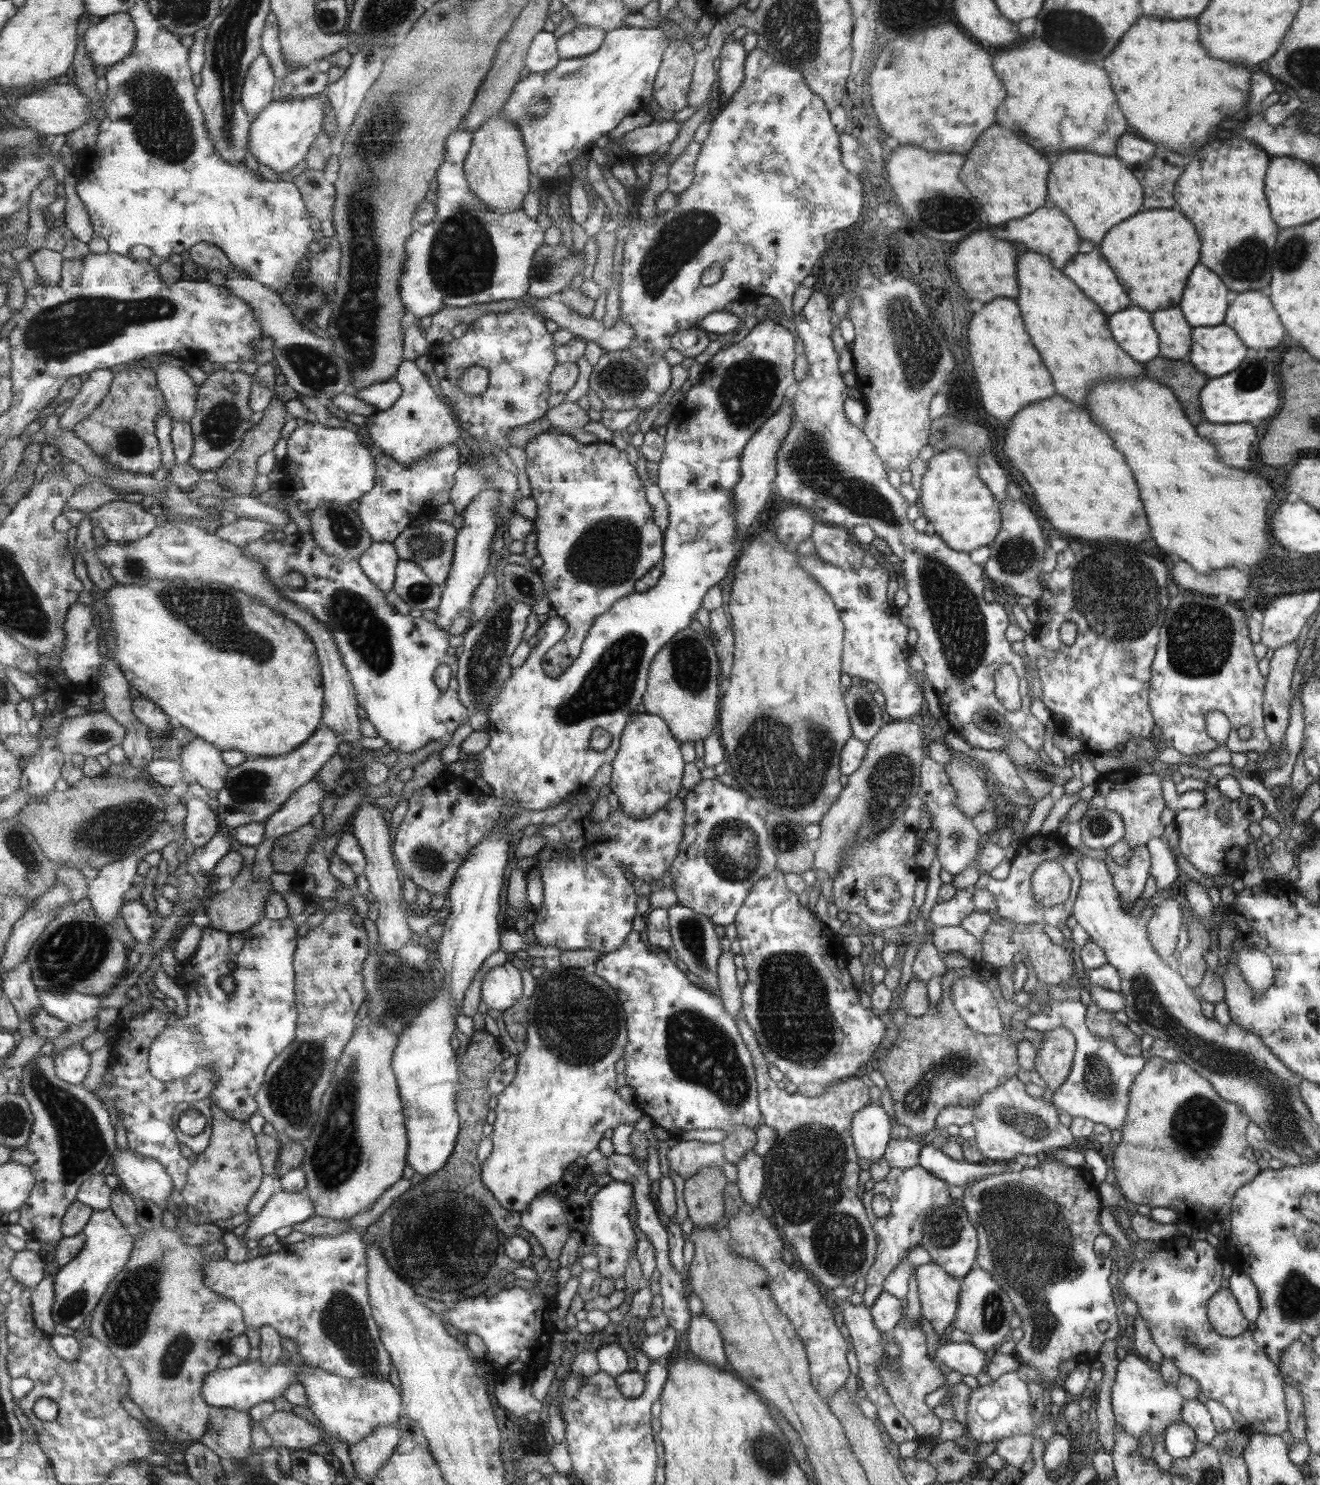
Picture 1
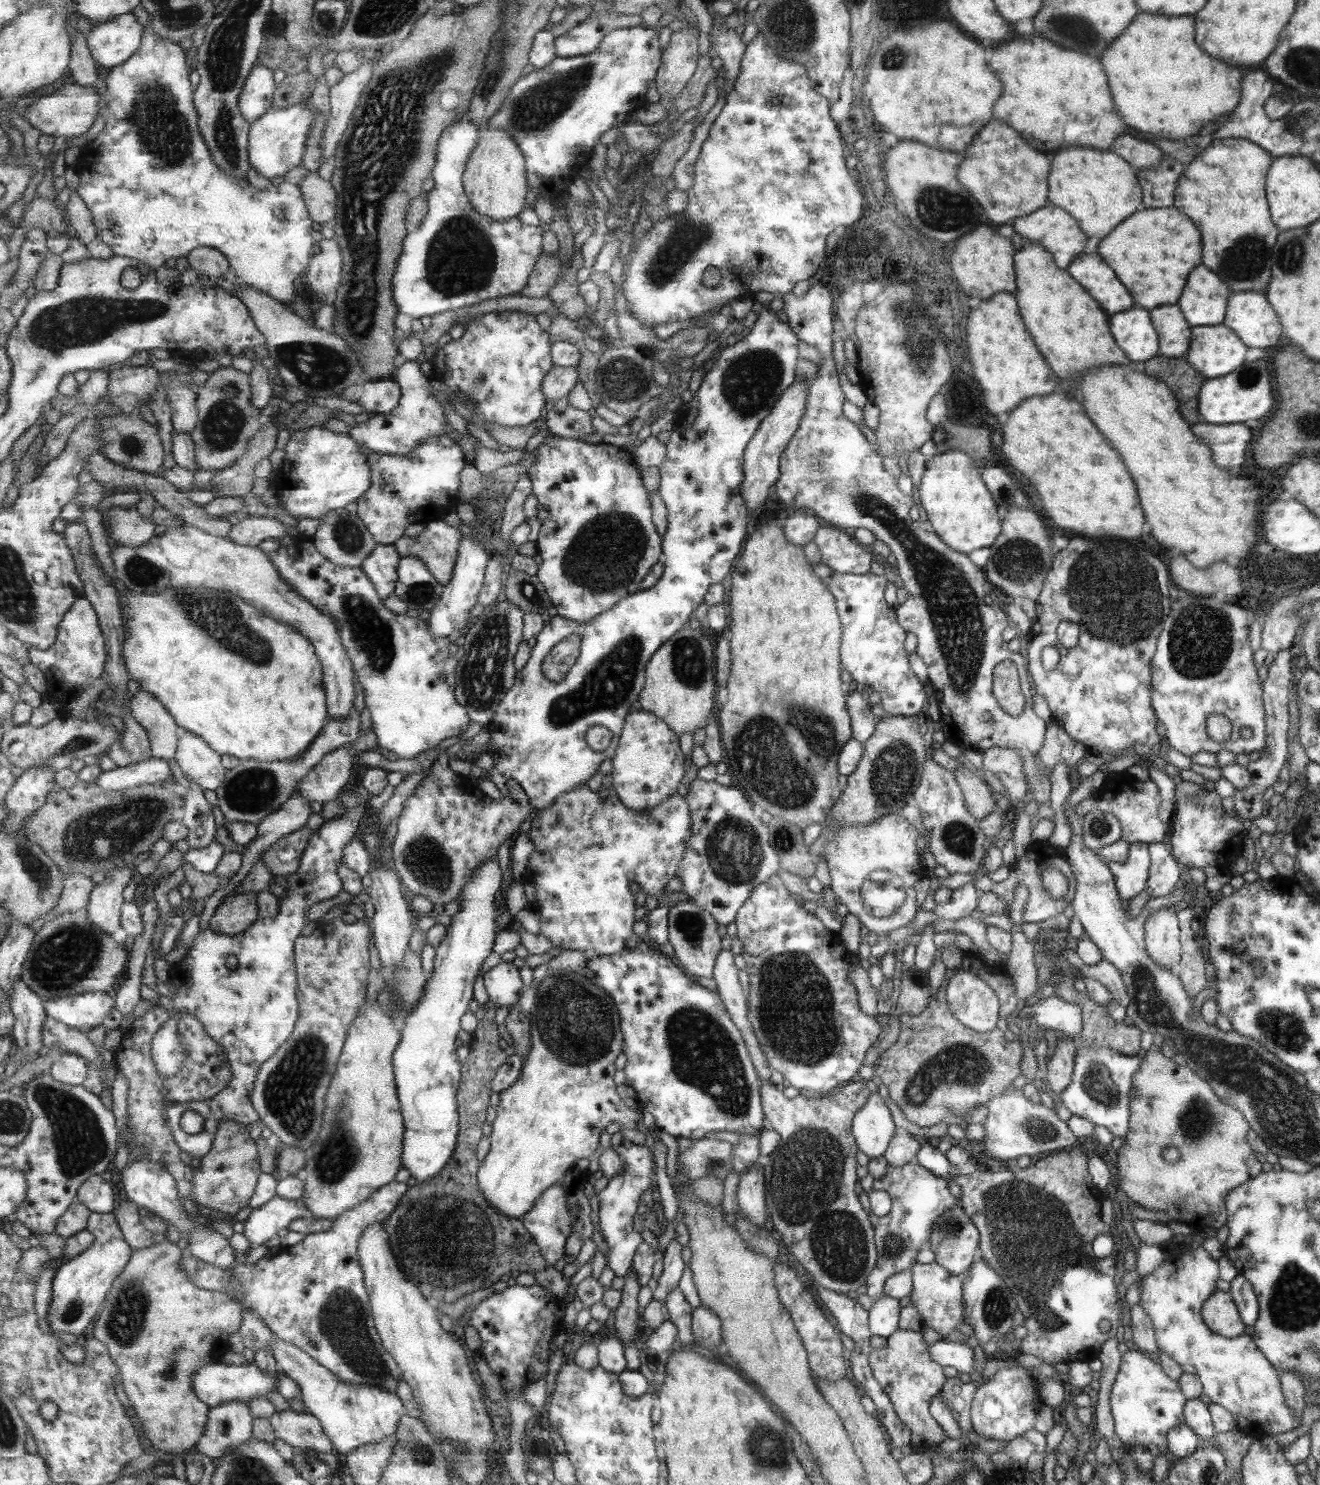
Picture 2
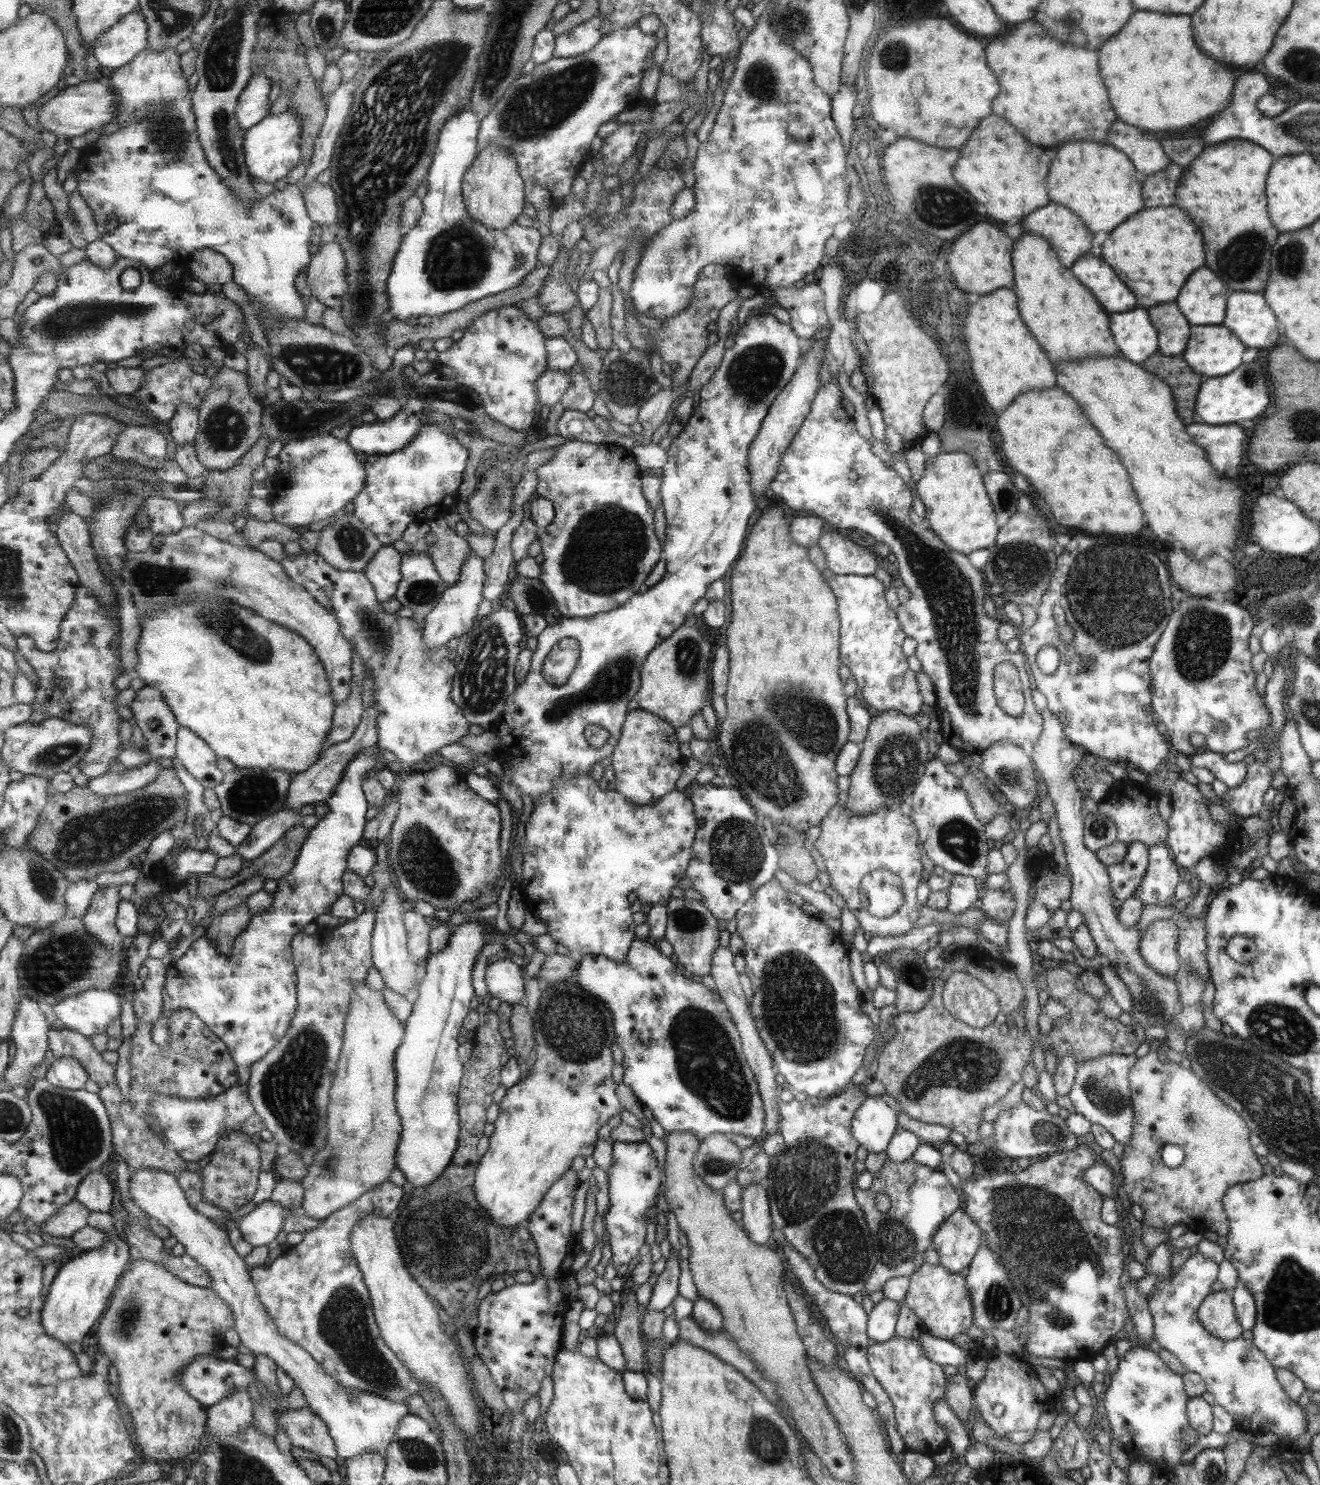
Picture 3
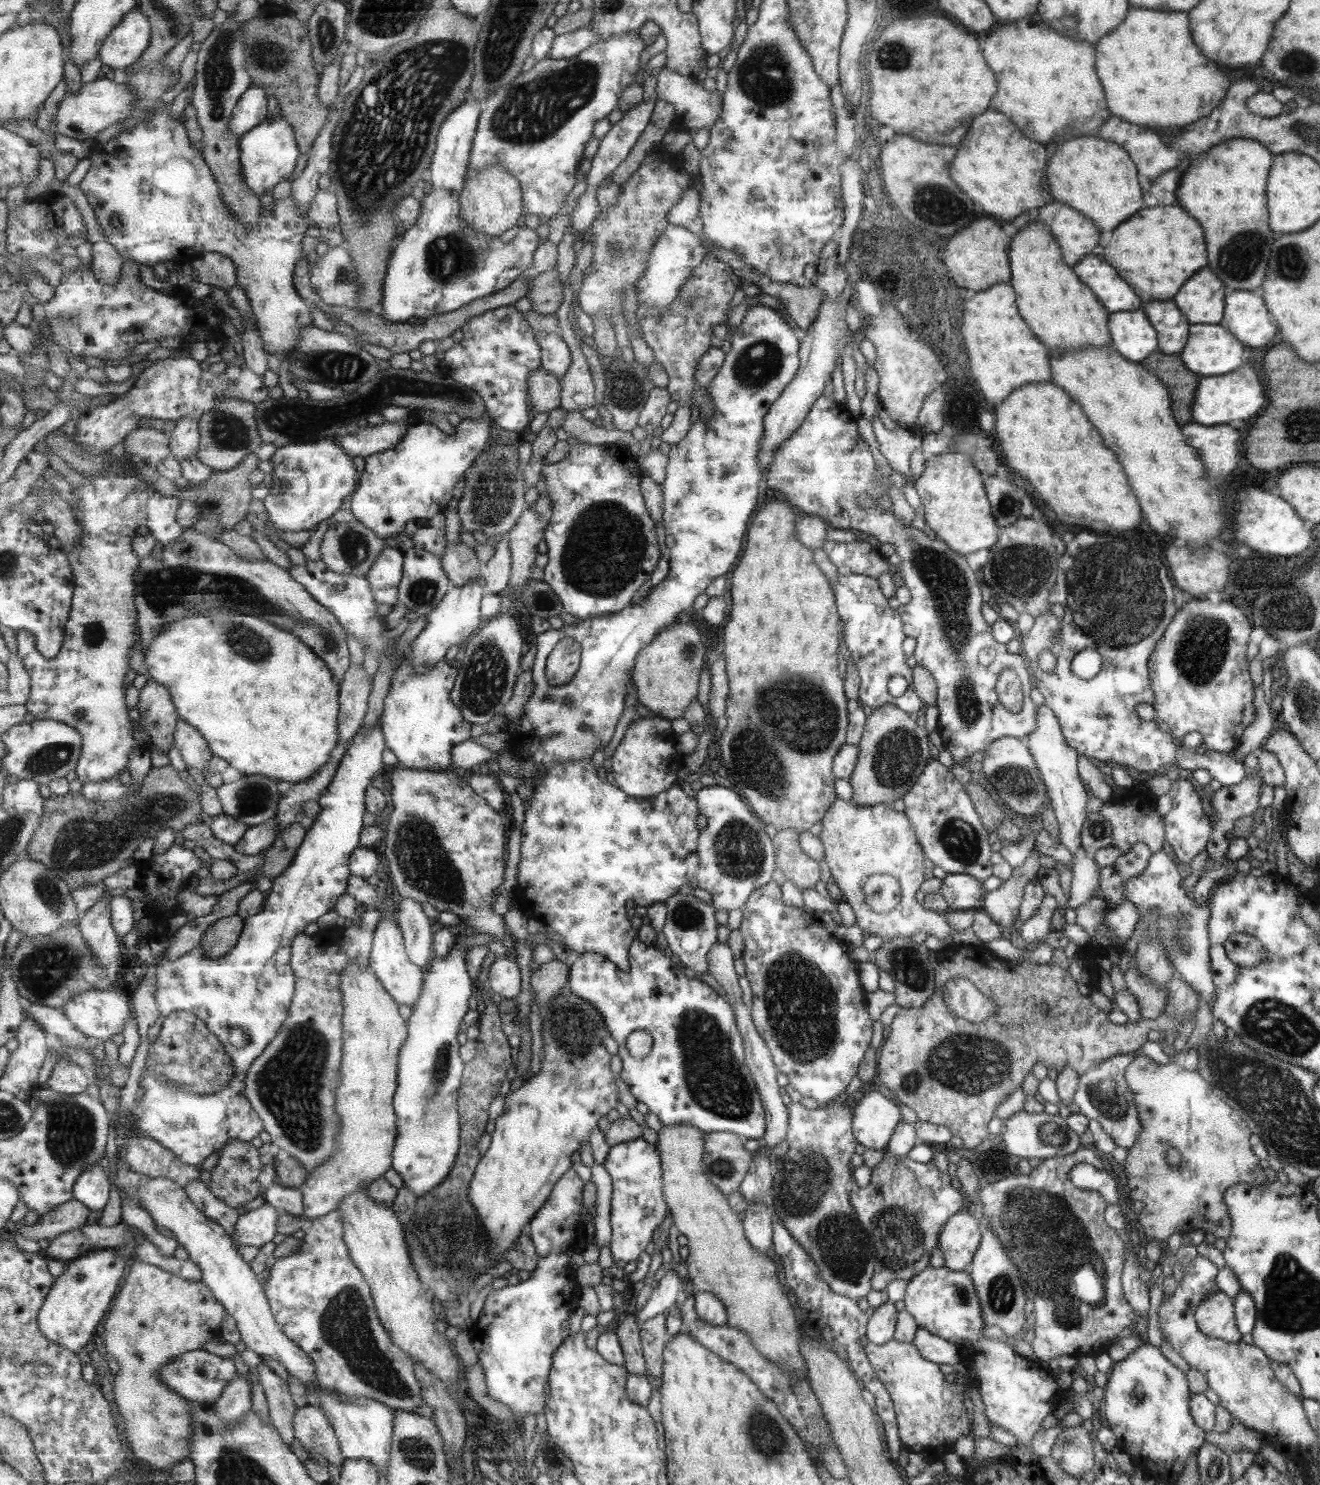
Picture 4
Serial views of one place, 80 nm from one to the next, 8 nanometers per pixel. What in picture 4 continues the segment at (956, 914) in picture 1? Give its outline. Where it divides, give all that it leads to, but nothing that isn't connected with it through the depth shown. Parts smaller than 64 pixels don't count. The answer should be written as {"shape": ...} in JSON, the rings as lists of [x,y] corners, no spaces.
{"shape":[[[947,873],[941,879],[940,893],[947,910],[970,911],[980,908],[983,899],[982,881],[966,874]]]}

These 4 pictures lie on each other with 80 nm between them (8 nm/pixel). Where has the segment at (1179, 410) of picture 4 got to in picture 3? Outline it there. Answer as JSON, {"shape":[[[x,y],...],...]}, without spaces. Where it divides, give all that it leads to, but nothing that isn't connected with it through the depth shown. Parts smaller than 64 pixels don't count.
{"shape":[[[1155,351],[1145,359],[1141,367],[1153,376],[1161,378],[1170,385],[1171,392],[1175,392],[1175,408],[1179,408],[1179,420],[1183,424],[1193,422],[1193,404],[1201,384],[1201,376],[1195,374],[1181,356],[1167,356]]]}

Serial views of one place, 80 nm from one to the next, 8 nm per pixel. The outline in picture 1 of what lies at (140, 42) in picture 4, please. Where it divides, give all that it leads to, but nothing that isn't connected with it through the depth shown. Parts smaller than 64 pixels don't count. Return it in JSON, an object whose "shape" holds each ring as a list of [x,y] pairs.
{"shape":[[[128,13],[107,16],[98,24],[84,28],[82,40],[95,64],[109,68],[134,51],[137,26]]]}

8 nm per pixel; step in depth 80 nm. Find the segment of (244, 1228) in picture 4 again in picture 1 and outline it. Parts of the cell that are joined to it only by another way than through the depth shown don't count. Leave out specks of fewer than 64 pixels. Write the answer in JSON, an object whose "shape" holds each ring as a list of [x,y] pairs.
{"shape":[[[281,1190],[250,1220],[245,1237],[259,1241],[269,1234],[276,1234],[280,1228],[305,1222],[313,1215],[315,1205],[308,1193]]]}

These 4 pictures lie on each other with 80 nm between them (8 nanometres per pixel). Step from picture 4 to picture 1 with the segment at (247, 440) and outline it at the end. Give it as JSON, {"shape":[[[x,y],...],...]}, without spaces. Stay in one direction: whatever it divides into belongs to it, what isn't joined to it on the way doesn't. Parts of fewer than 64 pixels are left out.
{"shape":[[[215,371],[197,389],[198,405],[191,422],[195,447],[190,465],[201,472],[217,472],[243,445],[245,434],[257,424],[250,396],[255,378],[243,371]]]}

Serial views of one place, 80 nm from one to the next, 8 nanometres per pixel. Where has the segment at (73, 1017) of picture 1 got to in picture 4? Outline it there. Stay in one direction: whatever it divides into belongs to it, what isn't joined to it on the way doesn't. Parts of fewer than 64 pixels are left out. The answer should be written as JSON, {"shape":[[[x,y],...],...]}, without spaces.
{"shape":[[[88,991],[69,1001],[63,1010],[88,1037],[105,1041],[121,1034],[132,1018],[131,994]]]}

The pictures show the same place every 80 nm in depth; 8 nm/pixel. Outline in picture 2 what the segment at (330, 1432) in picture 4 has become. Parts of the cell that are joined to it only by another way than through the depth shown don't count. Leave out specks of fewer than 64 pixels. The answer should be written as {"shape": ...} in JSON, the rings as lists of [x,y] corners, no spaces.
{"shape":[[[288,1408],[277,1412],[270,1424],[274,1430],[276,1440],[285,1440],[296,1450],[305,1449],[313,1453],[333,1452],[334,1445],[327,1436],[323,1424],[311,1412],[293,1412]]]}

